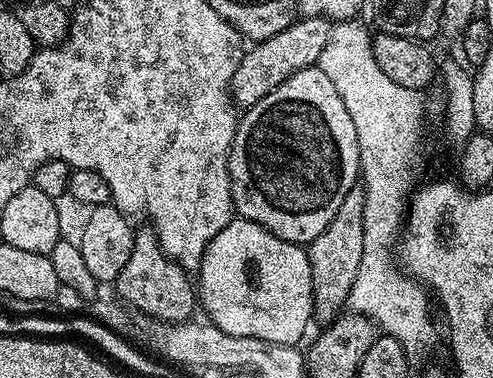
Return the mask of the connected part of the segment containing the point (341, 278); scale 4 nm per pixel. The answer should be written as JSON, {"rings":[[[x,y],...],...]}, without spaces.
{"rings":[[[357,186],[346,194],[346,198],[342,198],[334,218],[330,218],[330,226],[326,226],[326,230],[322,230],[322,234],[318,234],[318,238],[306,246],[312,271],[312,314],[317,321],[331,322],[345,311],[354,278],[358,278],[358,266],[362,263],[362,210],[366,210],[366,194],[363,187]]]}

